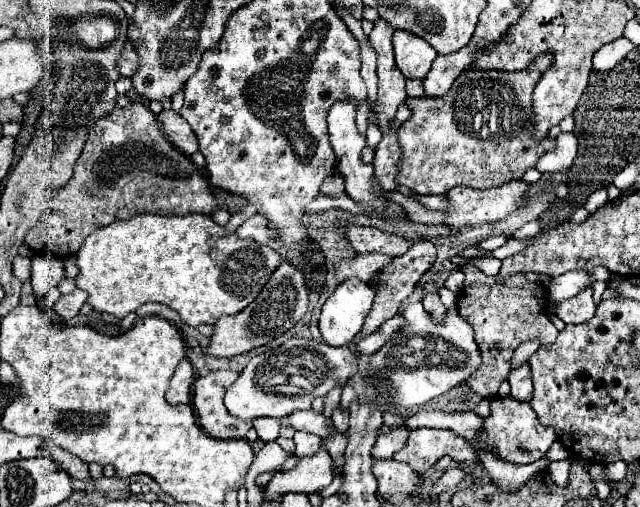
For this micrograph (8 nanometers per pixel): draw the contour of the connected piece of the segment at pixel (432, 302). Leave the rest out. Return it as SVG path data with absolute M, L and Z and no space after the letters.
M437 292L427 294L427 296L423 298L423 306L425 306L425 310L431 314L431 318L433 318L435 322L439 322L439 318L443 318L443 316L445 316L445 306L441 304L441 300L439 300L439 294L437 294Z

